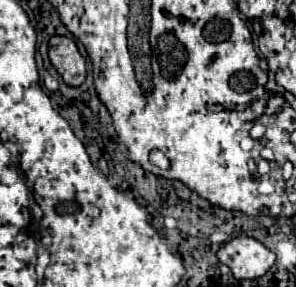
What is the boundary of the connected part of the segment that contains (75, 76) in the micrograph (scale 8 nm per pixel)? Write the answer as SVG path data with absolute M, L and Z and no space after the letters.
M51 37L49 59L63 81L71 87L79 87L87 77L85 59L81 57L77 45L69 37Z

